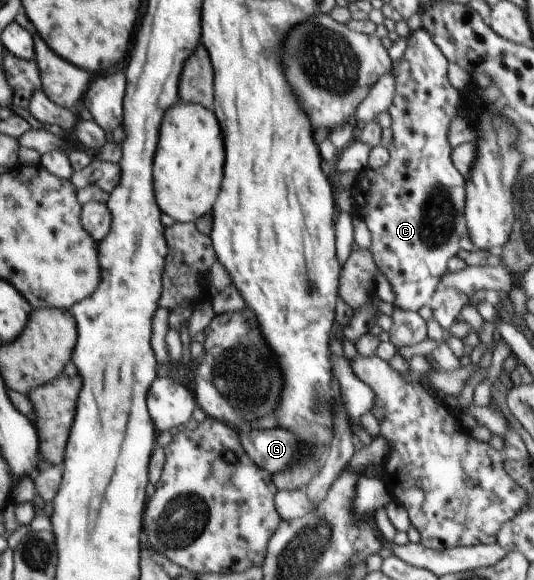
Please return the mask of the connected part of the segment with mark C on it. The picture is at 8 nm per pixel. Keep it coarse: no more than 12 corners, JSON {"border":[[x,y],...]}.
{"border":[[422,27],[392,63],[389,161],[353,207],[394,306],[428,305],[458,255],[463,105]]}

